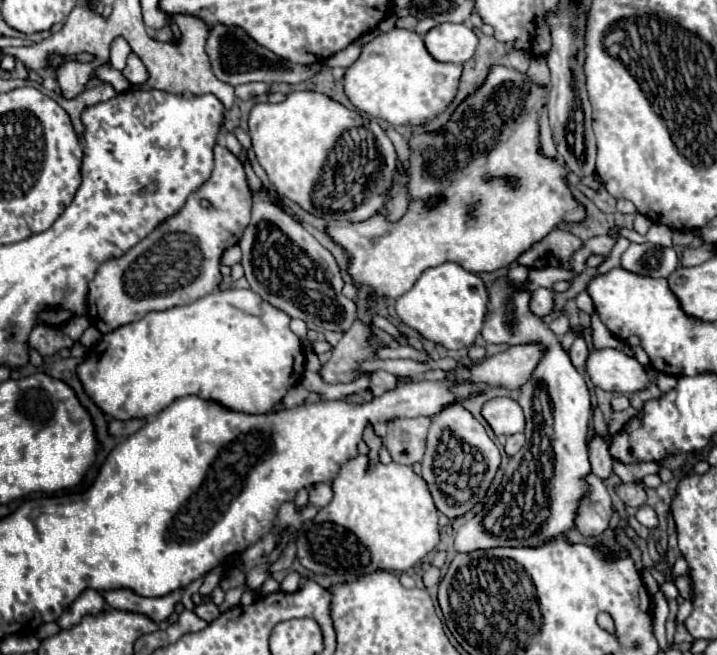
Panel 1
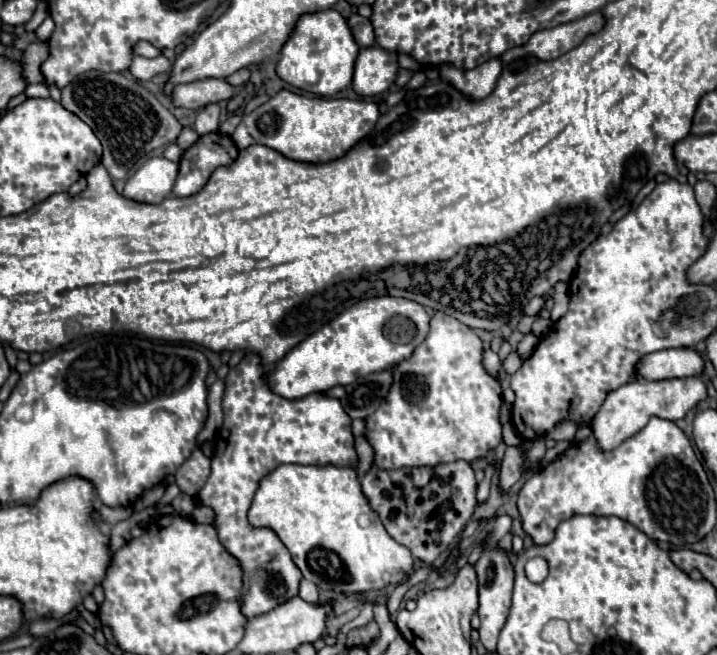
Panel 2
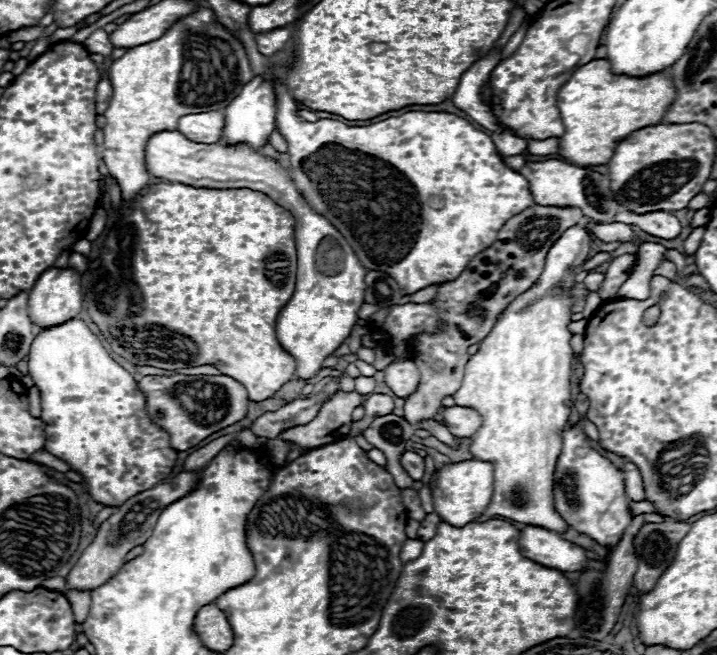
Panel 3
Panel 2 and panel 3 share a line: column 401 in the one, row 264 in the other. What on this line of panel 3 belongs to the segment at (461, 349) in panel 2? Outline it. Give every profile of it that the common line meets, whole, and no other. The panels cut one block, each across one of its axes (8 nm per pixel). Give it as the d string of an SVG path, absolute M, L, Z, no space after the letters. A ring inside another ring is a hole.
M278 86L276 88L278 94L278 110L276 110L276 126L280 130L280 134L286 138L288 142L288 152L290 152L290 170L294 176L294 184L296 188L306 196L308 204L322 214L324 218L328 218L338 232L348 240L348 244L352 246L352 250L356 252L356 256L360 258L362 266L366 270L380 270L380 272L388 272L402 288L404 294L414 294L430 284L444 284L448 280L454 280L456 276L460 276L460 272L470 264L470 260L482 252L484 248L492 246L496 240L496 234L500 232L500 228L516 214L524 212L524 208L530 208L534 204L532 194L530 194L530 184L528 180L510 170L502 156L498 154L492 138L480 130L476 130L468 120L458 118L454 114L448 112L406 112L400 118L388 118L370 126L346 126L338 120L318 120L318 122L306 122L298 116L298 108L294 104L294 98L288 94L286 86ZM320 150L320 162L306 162L312 154L316 154Z

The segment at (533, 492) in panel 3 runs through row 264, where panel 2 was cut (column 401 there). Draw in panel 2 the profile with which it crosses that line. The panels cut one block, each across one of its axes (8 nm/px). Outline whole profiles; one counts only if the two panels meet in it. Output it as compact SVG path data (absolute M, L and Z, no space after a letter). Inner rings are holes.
M282 464L262 480L250 506L248 520L254 526L272 528L290 550L292 560L300 568L302 576L322 590L334 590L336 594L382 590L388 584L402 582L414 568L412 552L386 532L378 514L370 508L354 468Z

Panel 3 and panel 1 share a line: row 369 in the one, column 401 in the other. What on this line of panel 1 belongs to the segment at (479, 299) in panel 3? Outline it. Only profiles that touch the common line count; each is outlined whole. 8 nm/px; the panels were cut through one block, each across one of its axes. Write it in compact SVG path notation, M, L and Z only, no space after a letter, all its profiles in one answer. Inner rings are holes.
M398 418L388 422L386 448L394 462L404 466L414 466L422 462L426 452L426 434L430 428L430 418Z

